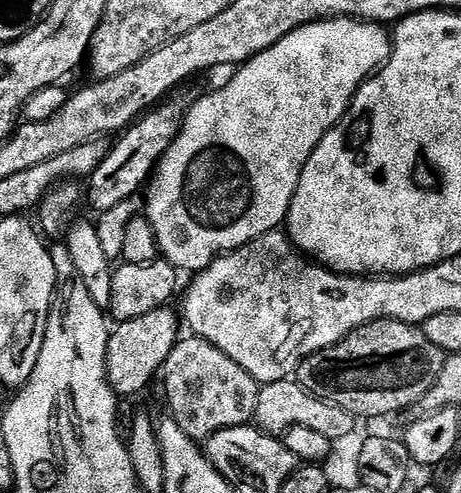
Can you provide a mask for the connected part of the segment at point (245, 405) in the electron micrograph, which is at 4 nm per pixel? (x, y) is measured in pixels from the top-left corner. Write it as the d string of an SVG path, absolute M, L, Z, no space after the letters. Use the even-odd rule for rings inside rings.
M192 335L180 340L165 361L164 377L168 410L178 427L193 440L205 441L220 430L253 421L260 382L210 341Z

